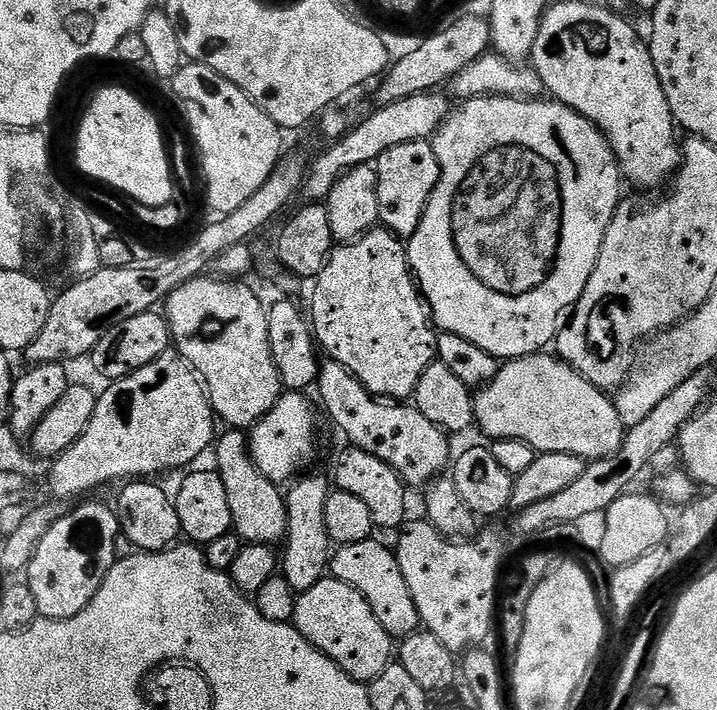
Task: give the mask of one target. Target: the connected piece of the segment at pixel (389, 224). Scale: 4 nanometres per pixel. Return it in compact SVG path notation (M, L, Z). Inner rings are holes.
M415 140L402 142L402 146L393 146L391 150L386 150L375 160L374 167L380 224L393 236L399 236L407 242L416 233L418 226L422 226L422 214L426 214L426 206L430 202L430 194L434 194L434 186L438 186L438 158L428 140Z

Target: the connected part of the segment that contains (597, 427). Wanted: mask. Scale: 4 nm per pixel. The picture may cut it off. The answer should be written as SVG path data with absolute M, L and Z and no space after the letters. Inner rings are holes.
M537 354L503 361L493 380L489 380L475 393L474 403L475 427L477 429L480 427L489 436L489 441L529 444L538 454L542 452L574 454L585 462L591 462L614 454L624 441L626 429L622 418L618 418L613 397L586 382L582 374L578 374L565 360L561 360L555 354Z

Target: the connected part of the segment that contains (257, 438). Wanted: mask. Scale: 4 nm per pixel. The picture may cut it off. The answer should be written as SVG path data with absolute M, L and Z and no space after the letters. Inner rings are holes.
M283 393L278 402L249 433L252 461L266 478L277 484L289 483L314 458L316 452L316 418L303 393Z

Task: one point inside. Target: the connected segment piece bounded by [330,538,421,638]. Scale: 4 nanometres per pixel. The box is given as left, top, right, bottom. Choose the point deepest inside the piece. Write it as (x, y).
(372, 568)

